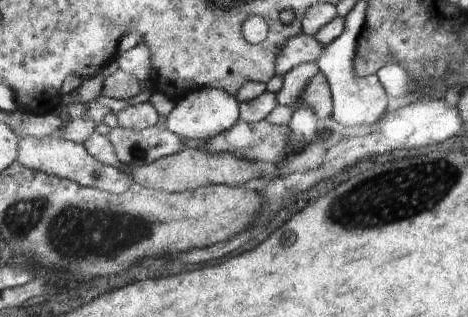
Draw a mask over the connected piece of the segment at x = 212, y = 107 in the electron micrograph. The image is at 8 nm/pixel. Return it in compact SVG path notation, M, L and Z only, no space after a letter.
M202 87L188 91L176 100L176 108L166 117L165 127L179 138L196 138L203 140L212 138L227 131L239 119L238 102L231 94L212 87Z

